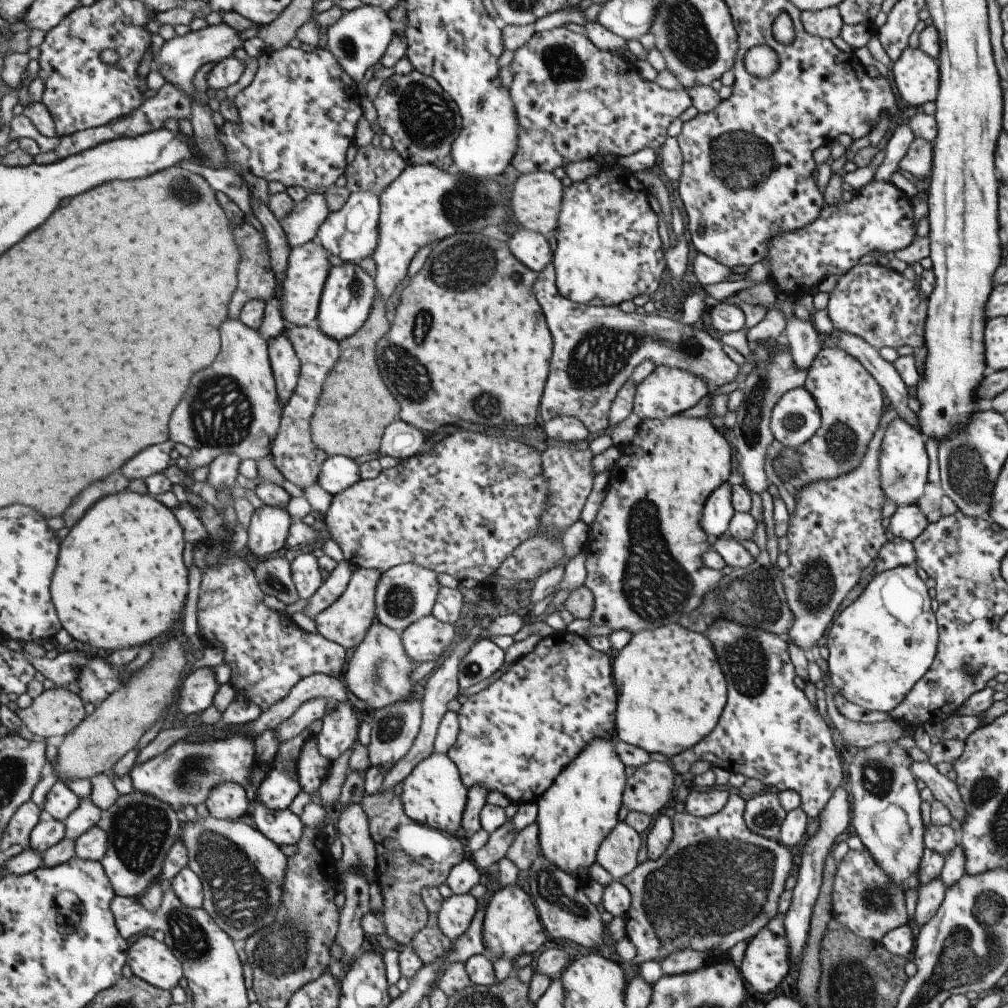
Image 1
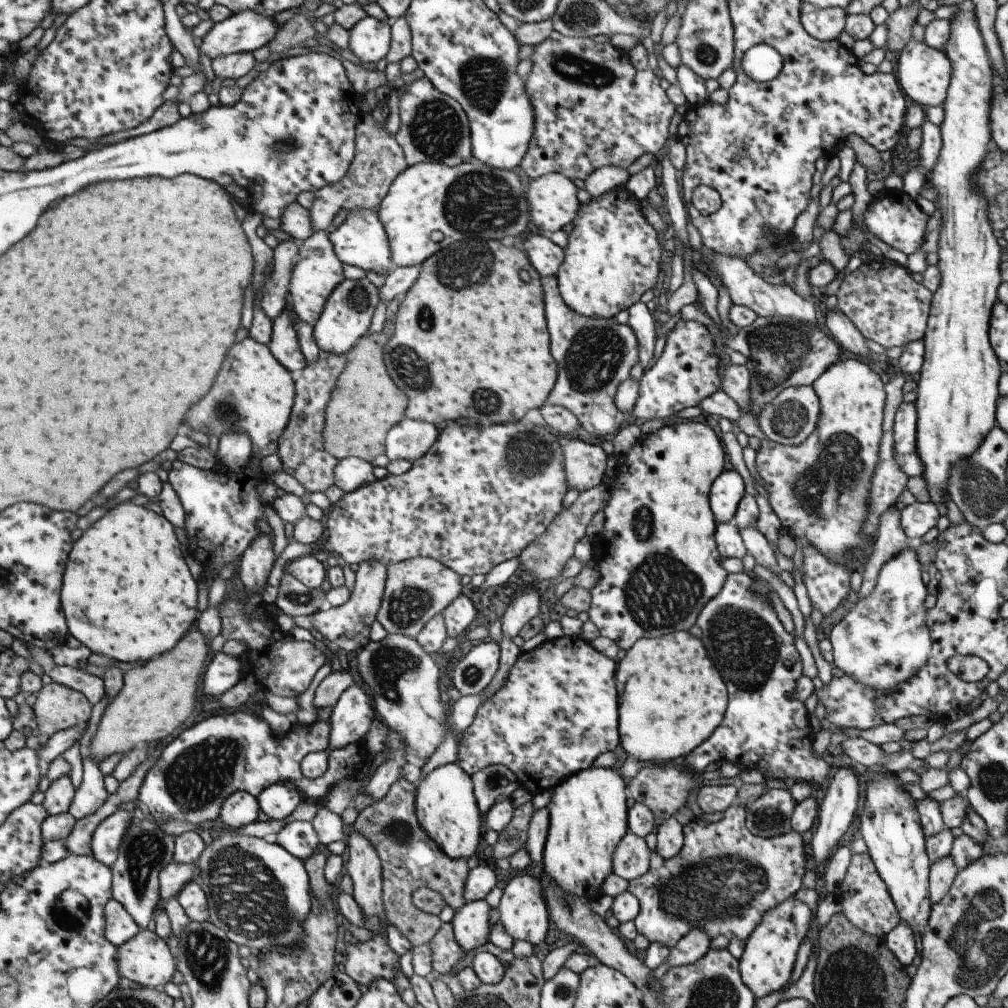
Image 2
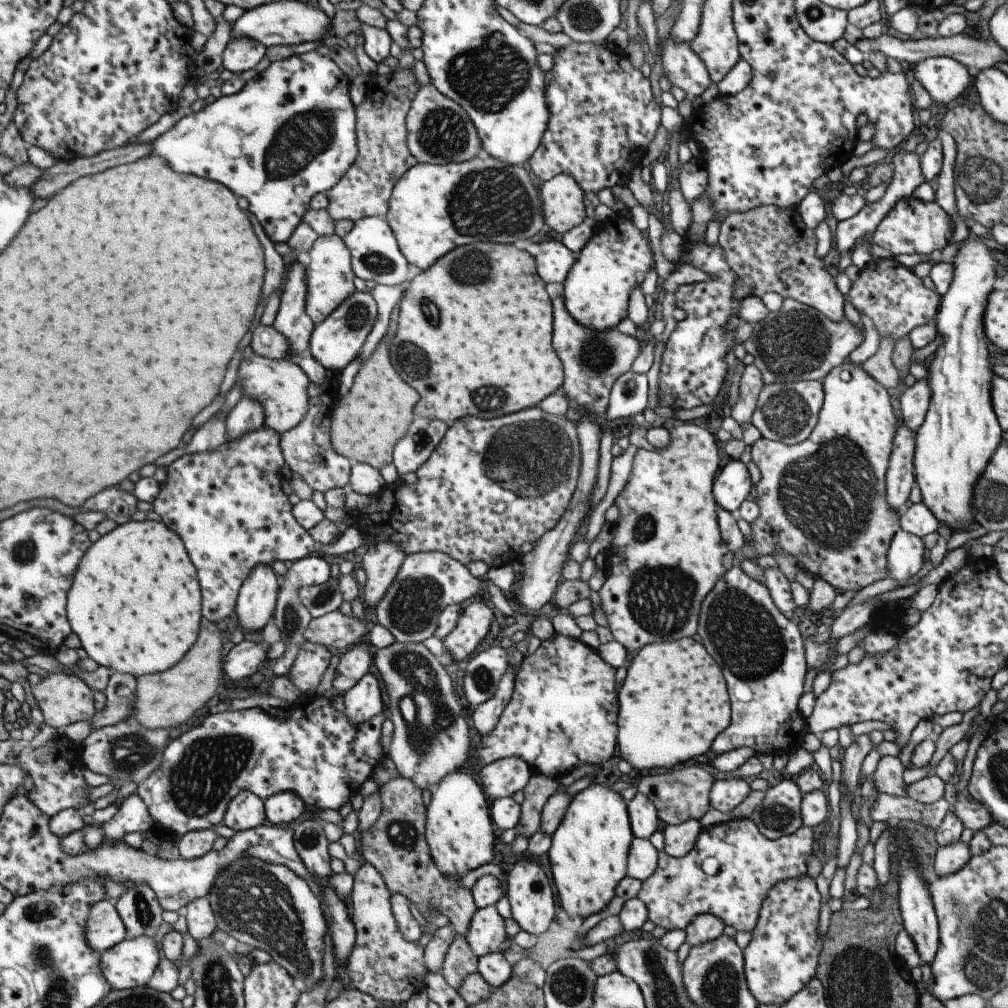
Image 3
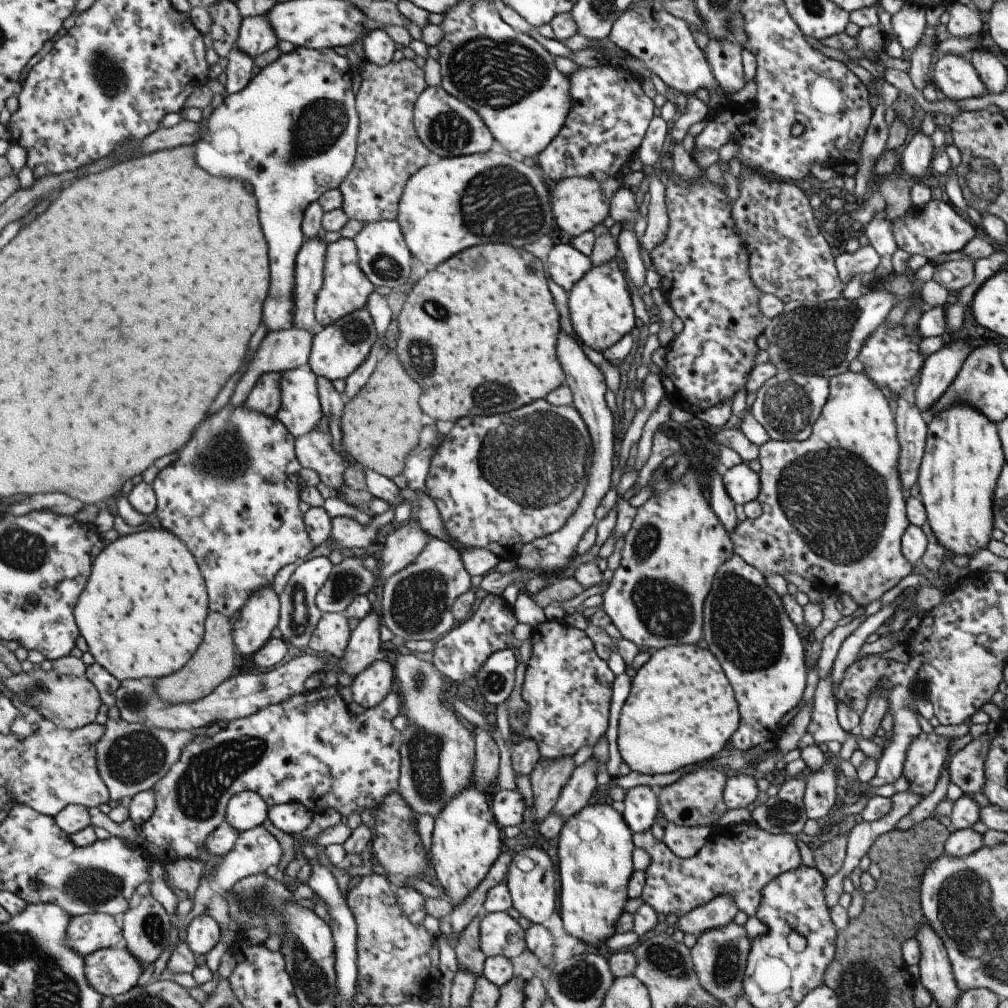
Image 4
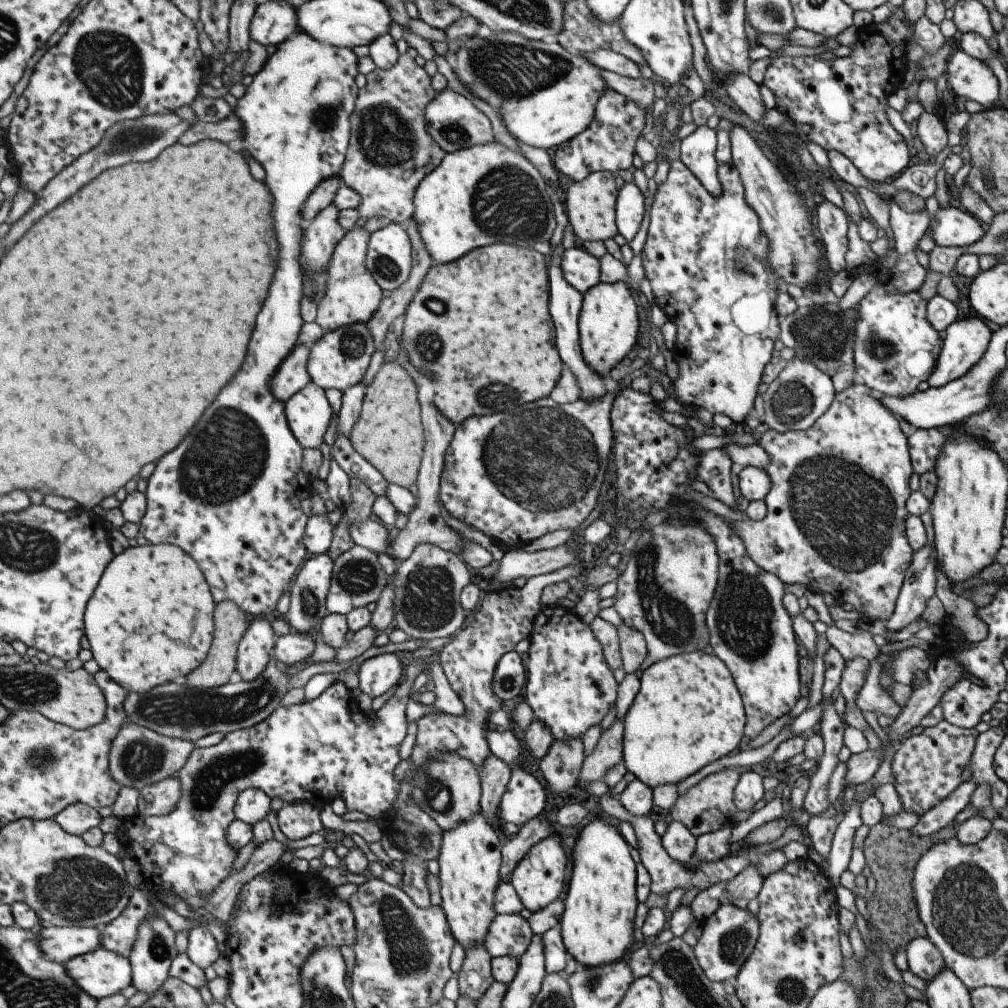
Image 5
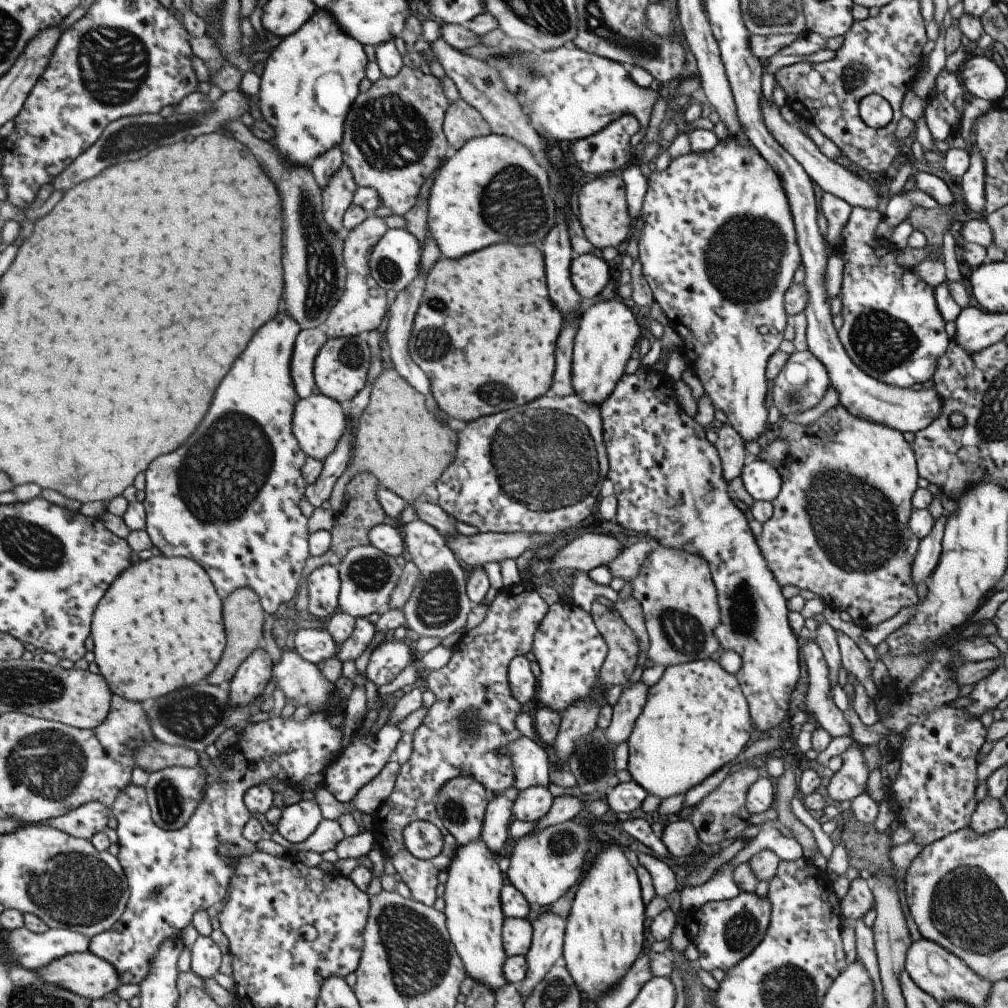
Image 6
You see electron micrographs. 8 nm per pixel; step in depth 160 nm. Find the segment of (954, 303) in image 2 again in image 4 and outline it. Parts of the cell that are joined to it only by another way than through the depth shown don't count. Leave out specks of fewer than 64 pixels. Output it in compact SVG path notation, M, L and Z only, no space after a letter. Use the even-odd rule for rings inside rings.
M953 402L949 408L937 414L931 414L926 421L927 433L916 482L927 524L947 554L950 556L973 555L989 542L993 529L991 500L993 500L993 488L995 488L997 476L1004 462L996 425L965 402Z

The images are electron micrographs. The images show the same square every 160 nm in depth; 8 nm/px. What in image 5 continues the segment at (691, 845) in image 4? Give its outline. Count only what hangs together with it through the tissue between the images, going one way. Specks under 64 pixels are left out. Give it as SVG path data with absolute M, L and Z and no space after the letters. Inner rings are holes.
M671 821L660 836L660 841L669 858L684 863L693 854L696 837L689 832L688 828L685 828L684 824Z

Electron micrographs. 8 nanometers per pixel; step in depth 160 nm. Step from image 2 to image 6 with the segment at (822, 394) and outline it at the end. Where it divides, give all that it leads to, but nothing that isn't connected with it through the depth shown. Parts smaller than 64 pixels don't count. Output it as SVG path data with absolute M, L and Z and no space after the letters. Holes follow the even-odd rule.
M841 405L830 408L812 424L803 428L799 424L793 424L788 418L782 418L779 424L781 437L788 444L788 454L783 460L783 466L789 470L789 478L781 483L777 496L770 502L772 506L771 516L762 522L761 534L754 537L761 556L767 563L767 568L773 573L777 584L795 586L801 590L809 590L819 597L825 606L835 610L847 612L851 621L863 620L865 624L856 624L860 628L869 628L881 624L895 616L901 608L913 606L918 599L915 585L912 579L912 562L918 547L919 539L909 530L908 520L912 511L911 499L917 488L918 474L916 471L915 457L912 448L903 439L900 432L893 429L851 416Z

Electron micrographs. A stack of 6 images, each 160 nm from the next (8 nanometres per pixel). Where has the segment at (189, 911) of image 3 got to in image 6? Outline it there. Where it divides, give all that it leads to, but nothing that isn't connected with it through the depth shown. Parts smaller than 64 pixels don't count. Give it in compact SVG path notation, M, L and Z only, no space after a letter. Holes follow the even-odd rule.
M199 935L190 948L190 970L203 979L218 972L221 953L210 937Z

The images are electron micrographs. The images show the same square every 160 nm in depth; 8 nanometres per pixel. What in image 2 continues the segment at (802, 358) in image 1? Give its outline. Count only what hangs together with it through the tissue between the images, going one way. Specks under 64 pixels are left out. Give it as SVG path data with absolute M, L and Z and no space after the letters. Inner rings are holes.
M687 222L687 237L694 251L696 265L704 270L710 281L716 281L724 285L729 294L729 299L733 305L741 305L749 308L756 317L770 317L772 314L783 318L791 318L795 322L805 322L805 324L817 324L819 317L815 315L815 306L812 300L800 298L792 288L786 285L771 285L755 275L755 272L740 258L722 256L705 250L701 246L699 232L693 228L693 224Z

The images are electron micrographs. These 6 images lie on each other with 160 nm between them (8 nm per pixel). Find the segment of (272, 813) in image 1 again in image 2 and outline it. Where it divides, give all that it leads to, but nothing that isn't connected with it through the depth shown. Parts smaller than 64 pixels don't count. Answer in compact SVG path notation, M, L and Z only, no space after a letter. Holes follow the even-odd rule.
M291 821L284 823L279 832L270 838L288 854L303 861L312 857L318 846L315 830L309 821Z

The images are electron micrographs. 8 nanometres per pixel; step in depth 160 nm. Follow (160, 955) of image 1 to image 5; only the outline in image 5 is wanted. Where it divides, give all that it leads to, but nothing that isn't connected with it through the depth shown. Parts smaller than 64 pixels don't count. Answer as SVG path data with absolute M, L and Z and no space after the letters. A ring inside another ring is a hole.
M101 947L71 957L62 965L70 980L95 1000L118 993L131 984L129 961Z

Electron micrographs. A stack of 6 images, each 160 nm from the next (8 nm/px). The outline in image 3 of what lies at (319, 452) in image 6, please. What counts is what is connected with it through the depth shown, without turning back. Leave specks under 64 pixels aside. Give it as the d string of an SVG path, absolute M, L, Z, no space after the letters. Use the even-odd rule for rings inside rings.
M253 354L250 360L242 360L238 366L236 383L243 387L242 396L257 399L264 410L264 424L283 434L300 423L308 411L306 388L310 383L305 373L293 360L272 361Z

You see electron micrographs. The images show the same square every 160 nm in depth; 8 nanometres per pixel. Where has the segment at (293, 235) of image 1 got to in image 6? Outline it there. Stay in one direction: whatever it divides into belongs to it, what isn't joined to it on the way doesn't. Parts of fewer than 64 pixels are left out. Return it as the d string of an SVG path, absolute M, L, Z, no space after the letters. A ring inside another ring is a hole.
M403 65L399 72L392 77L386 77L381 75L379 79L371 83L370 88L363 93L357 93L357 96L353 99L349 112L347 112L343 123L343 136L341 142L338 144L340 151L342 152L342 163L346 164L346 167L352 172L354 181L357 187L371 187L379 195L382 206L386 206L393 210L395 215L404 215L414 204L422 187L425 178L430 176L434 172L434 168L438 165L439 161L445 160L445 148L447 148L447 141L442 131L442 122L444 114L449 106L449 101L443 95L441 89L441 82L433 74L423 74L419 69L410 69Z

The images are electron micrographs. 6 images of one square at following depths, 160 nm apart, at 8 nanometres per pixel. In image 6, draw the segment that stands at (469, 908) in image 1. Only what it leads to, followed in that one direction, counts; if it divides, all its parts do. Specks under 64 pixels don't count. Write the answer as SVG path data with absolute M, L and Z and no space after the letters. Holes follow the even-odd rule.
M505 917L501 927L502 945L508 957L524 956L530 947L532 939L531 923L525 919Z

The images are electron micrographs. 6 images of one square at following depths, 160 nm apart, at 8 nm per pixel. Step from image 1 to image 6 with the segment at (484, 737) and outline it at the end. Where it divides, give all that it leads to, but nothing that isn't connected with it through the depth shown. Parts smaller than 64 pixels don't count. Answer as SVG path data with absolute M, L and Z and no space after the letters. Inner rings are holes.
M557 601L548 605L548 611L540 622L532 640L531 652L539 666L535 699L544 707L560 714L577 699L593 699L603 706L605 692L596 680L607 647L604 638L593 624L591 614L572 602Z

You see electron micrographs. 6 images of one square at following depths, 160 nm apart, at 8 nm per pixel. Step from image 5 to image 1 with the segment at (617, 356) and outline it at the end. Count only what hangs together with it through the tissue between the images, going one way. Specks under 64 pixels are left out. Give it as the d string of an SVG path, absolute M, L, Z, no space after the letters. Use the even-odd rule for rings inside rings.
M615 164L602 165L597 174L589 176L587 180L581 180L581 182L571 182L570 186L566 186L561 190L561 204L559 204L559 214L557 214L557 220L555 220L555 230L557 234L555 238L555 250L553 250L552 266L554 268L555 276L555 288L557 293L568 300L575 303L582 303L587 305L604 305L604 306L614 306L619 305L621 301L630 300L639 295L650 295L653 294L661 280L661 274L663 270L666 269L666 261L664 260L664 255L661 252L661 242L657 233L657 216L655 212L649 207L646 188L641 185L639 180L634 176L634 173L625 170Z

